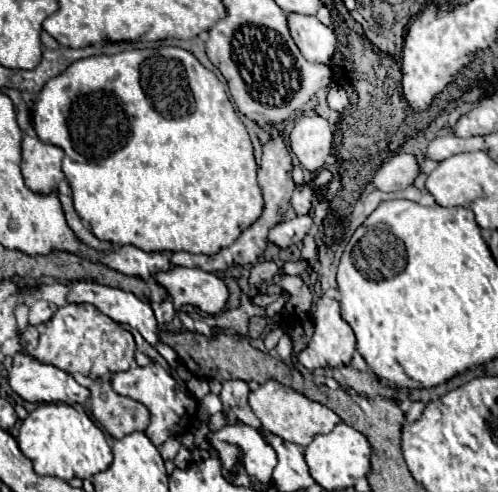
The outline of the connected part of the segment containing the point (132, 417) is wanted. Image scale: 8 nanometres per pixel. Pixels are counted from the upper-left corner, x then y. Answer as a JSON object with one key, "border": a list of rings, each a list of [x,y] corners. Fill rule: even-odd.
{"border":[[[110,382],[94,384],[92,388],[92,414],[112,438],[122,438],[136,430],[146,430],[150,412],[144,404],[114,392]],[[100,392],[106,392],[106,400],[100,400]]]}

